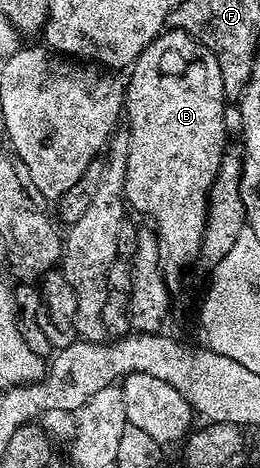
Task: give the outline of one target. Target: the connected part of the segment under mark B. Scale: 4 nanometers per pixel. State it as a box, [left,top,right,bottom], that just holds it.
[123,28,227,291]

